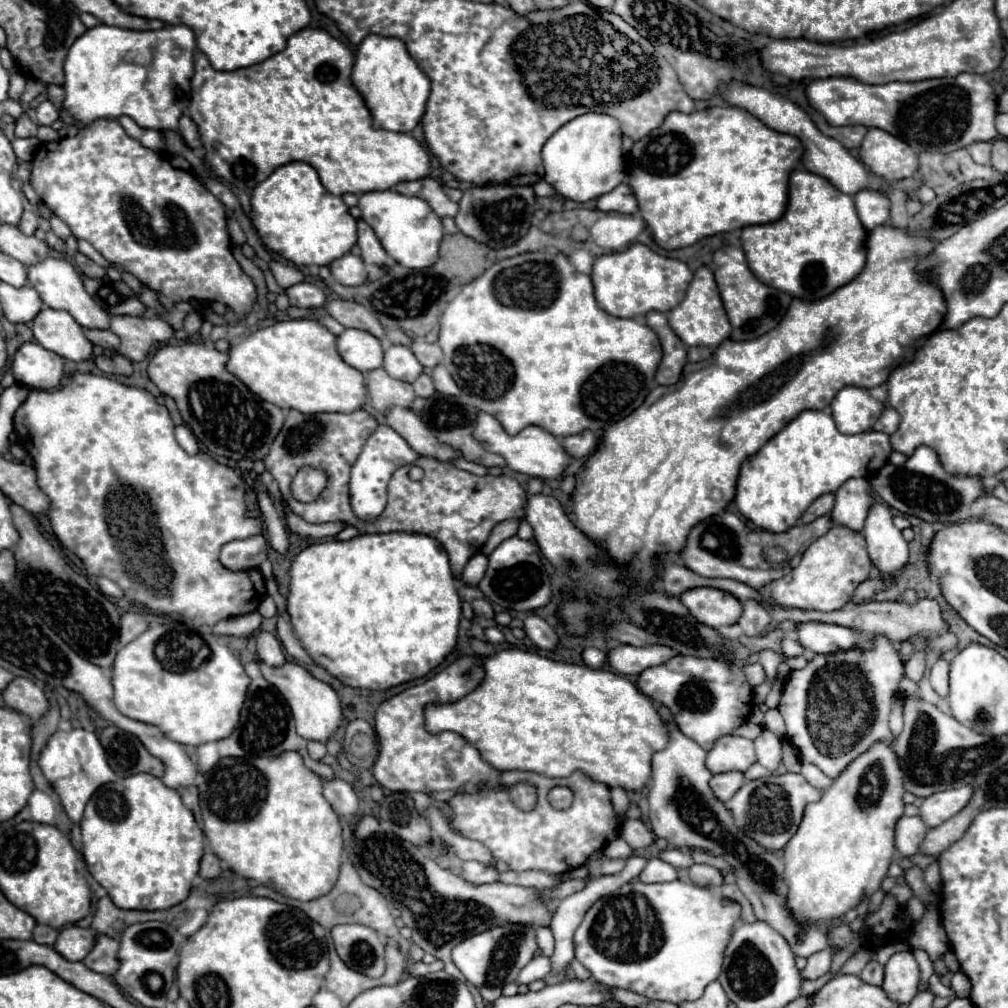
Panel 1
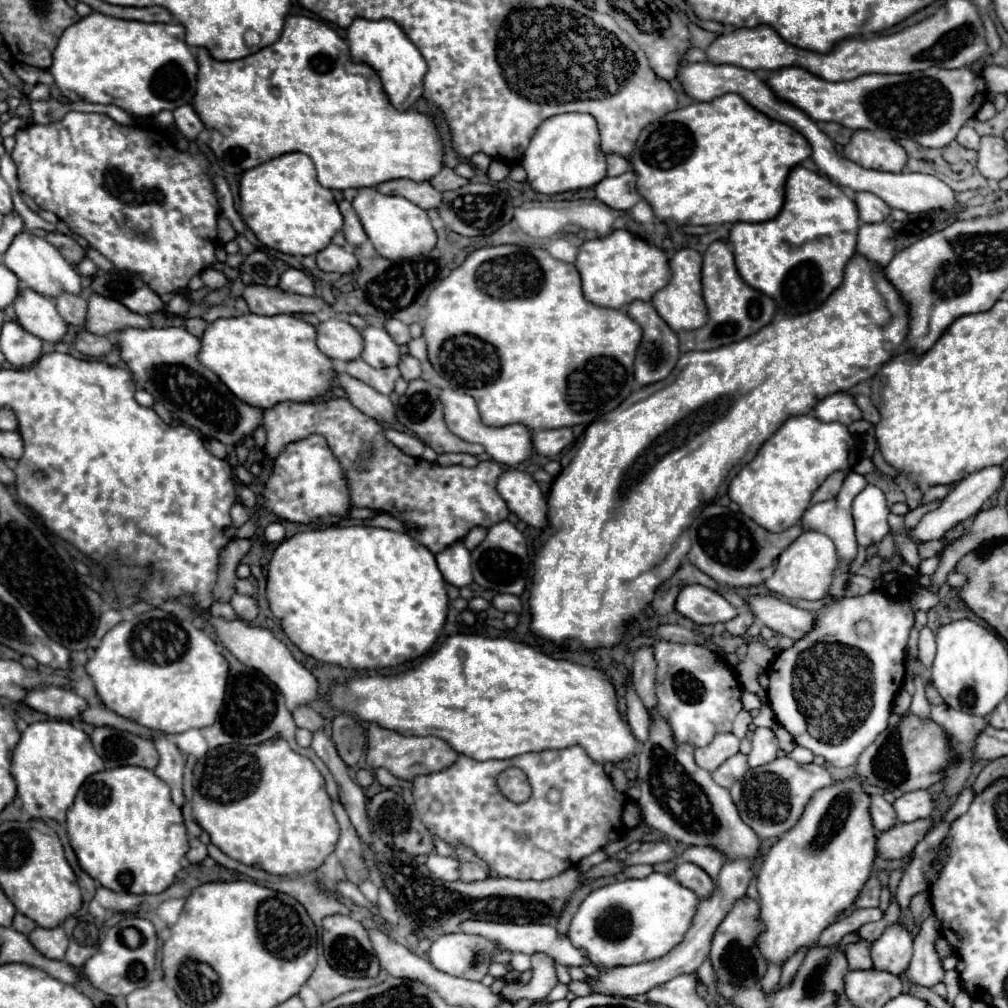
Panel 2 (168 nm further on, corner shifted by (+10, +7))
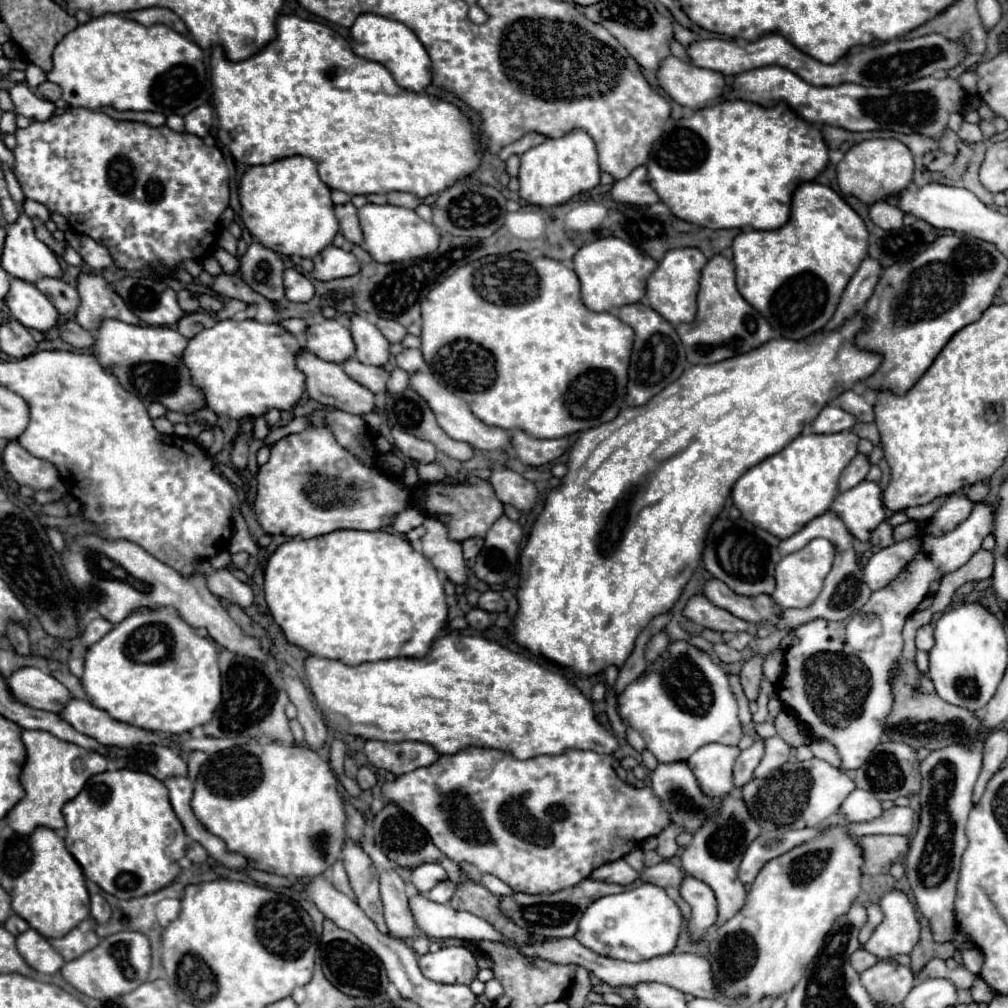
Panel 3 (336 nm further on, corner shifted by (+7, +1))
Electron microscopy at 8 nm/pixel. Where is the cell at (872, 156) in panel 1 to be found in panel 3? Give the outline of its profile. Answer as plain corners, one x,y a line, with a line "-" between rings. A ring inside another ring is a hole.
873,138
855,144
845,158
837,164
837,184
845,196
855,196
863,204
871,206
881,200
893,200
913,180
911,150
895,138

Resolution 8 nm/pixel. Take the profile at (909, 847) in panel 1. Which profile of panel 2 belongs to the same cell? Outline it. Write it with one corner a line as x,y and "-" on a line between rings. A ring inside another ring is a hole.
872,796
872,808
870,808
870,814
872,814
872,822
874,822
874,828
878,832
884,832
884,828
892,828
892,824
898,824
896,820
896,810
892,808
890,802
886,802
882,796

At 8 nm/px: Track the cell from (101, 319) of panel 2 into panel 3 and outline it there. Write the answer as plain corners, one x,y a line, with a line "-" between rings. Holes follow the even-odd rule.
81,272
77,276
77,292
81,302
75,312
75,320
85,330
97,330
99,324
107,318
115,318
127,324
139,324
139,318
135,318
123,298
119,298
119,294
101,274

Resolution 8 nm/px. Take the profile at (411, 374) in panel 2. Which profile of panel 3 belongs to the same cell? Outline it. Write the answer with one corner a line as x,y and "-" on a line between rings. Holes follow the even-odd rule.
405,348
395,358
397,358
397,366
403,368
405,372
409,372
409,374
427,368
427,364
423,362
423,356
421,356
421,350
415,350
415,348

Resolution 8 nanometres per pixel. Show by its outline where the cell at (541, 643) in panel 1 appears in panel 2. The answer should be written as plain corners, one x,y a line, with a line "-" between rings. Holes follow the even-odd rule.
498,594
494,600
492,600
494,608
502,610
502,612
514,612
514,614
520,614
522,612
522,602
518,596
508,596
508,594

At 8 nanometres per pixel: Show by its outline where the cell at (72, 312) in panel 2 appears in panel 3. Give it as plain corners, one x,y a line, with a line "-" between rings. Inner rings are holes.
41,278
35,282
35,286
51,300
51,304
57,308
59,314
65,314
65,316
73,316
77,306
79,306
79,294
77,290
67,284
65,280
61,278

